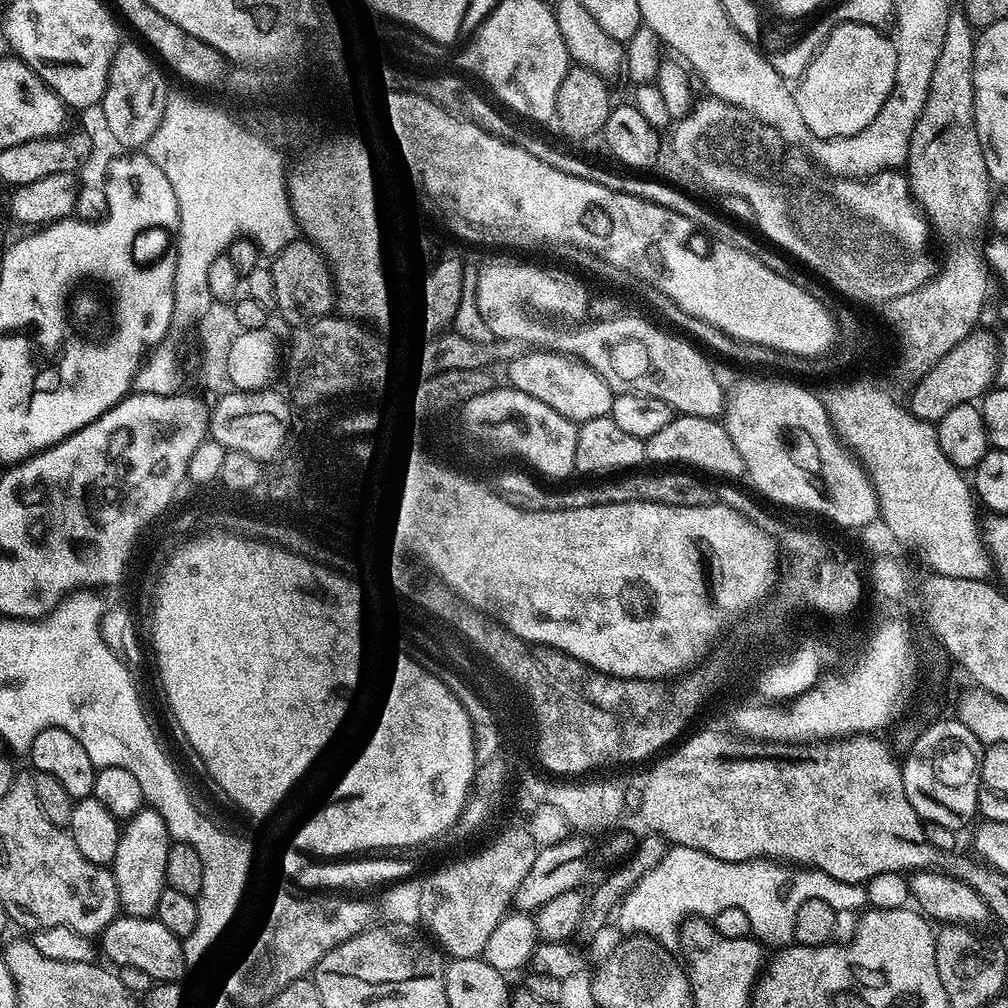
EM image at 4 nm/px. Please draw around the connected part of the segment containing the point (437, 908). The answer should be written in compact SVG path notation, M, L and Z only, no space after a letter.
M527 828L513 830L508 839L499 843L490 843L481 847L480 850L470 858L452 862L438 869L420 884L421 892L428 893L422 898L422 906L426 912L426 924L435 935L430 934L449 957L457 960L478 958L483 955L498 925L511 911L517 890L538 857L537 844Z

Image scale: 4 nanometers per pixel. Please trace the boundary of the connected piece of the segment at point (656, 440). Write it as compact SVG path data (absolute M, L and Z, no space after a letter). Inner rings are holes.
M673 415L672 421L666 427L658 434L648 437L646 456L649 461L653 460L656 463L653 465L656 466L687 466L701 473L713 472L714 475L720 476L716 478L745 475L742 454L738 454L738 446L734 446L727 427L719 419Z

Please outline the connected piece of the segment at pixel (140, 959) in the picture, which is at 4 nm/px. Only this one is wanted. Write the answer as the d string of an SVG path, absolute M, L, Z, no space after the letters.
M123 914L117 915L115 919L111 921L102 929L98 941L100 940L100 946L98 942L98 948L100 948L105 958L114 963L115 967L121 967L131 965L136 967L147 974L150 978L156 982L176 982L181 979L180 974L183 970L186 970L186 963L183 955L183 945L172 931L166 929L162 923L155 920L155 917L142 917L142 916L125 916Z

